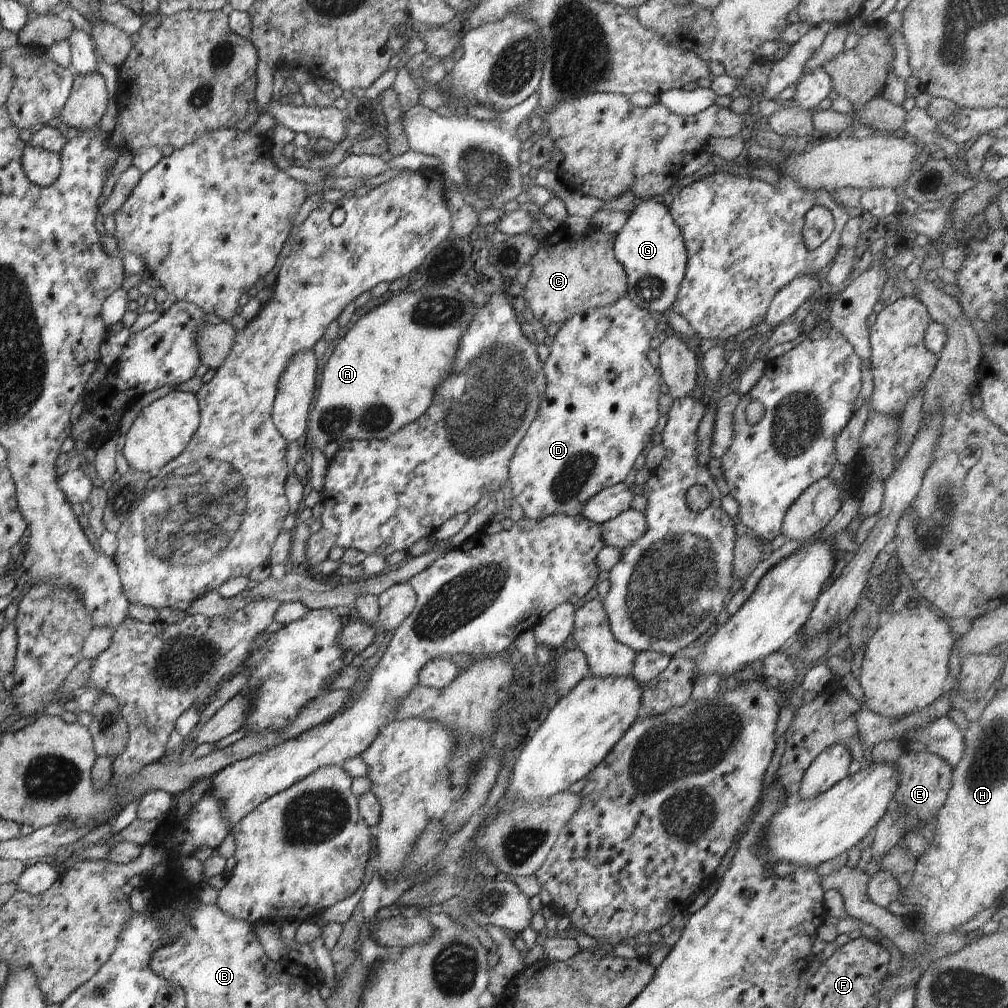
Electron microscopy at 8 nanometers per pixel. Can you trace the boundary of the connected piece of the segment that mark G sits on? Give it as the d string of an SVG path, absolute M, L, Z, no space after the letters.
M646 199L642 201L629 214L626 224L615 236L615 257L625 268L628 277L628 288L625 296L641 309L648 310L651 314L664 316L664 312L671 310L671 306L676 302L680 285L685 277L687 267L687 250L683 241L682 233L678 225L672 220L672 215L663 203Z

